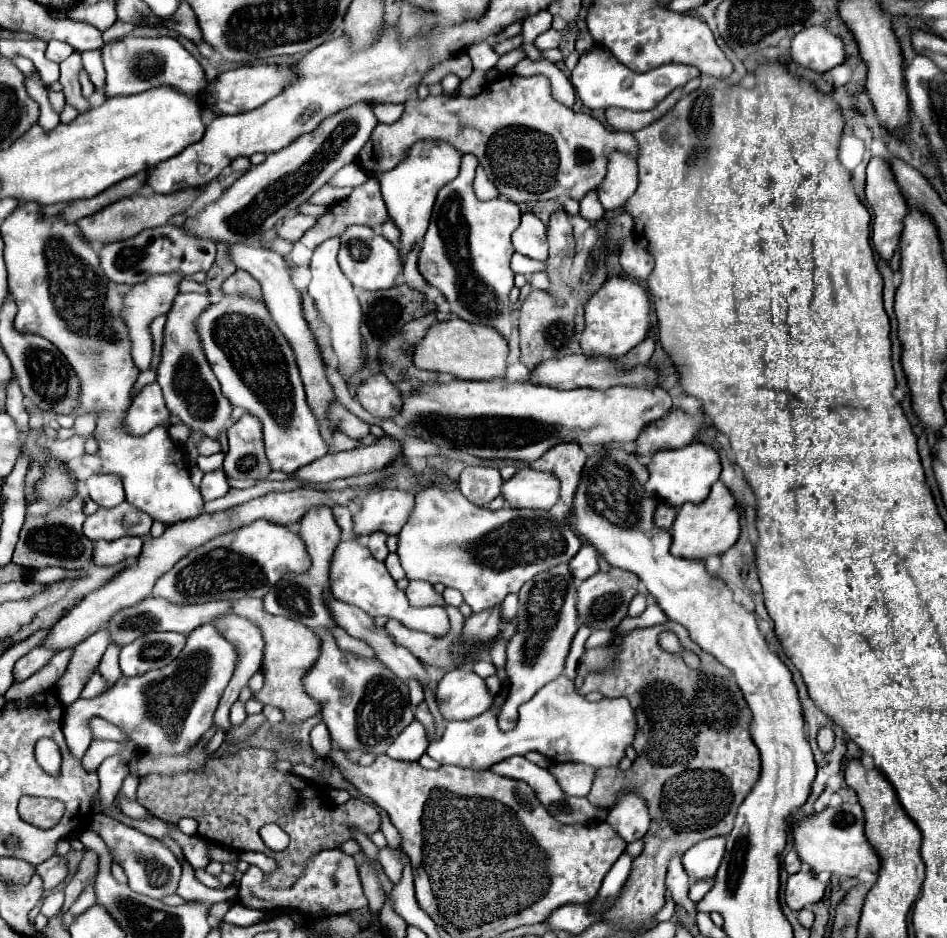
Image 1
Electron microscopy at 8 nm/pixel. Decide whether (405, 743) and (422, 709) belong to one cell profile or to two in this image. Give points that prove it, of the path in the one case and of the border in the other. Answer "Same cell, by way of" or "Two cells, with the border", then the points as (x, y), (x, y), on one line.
Two cells, with the border (414, 720), (417, 720), (418, 722), (421, 722), (423, 725), (425, 725), (426, 730), (428, 731), (430, 742)

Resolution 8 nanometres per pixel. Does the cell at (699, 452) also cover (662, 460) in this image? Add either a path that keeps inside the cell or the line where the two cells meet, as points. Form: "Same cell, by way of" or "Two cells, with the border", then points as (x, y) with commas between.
Same cell, by way of (690, 452)

